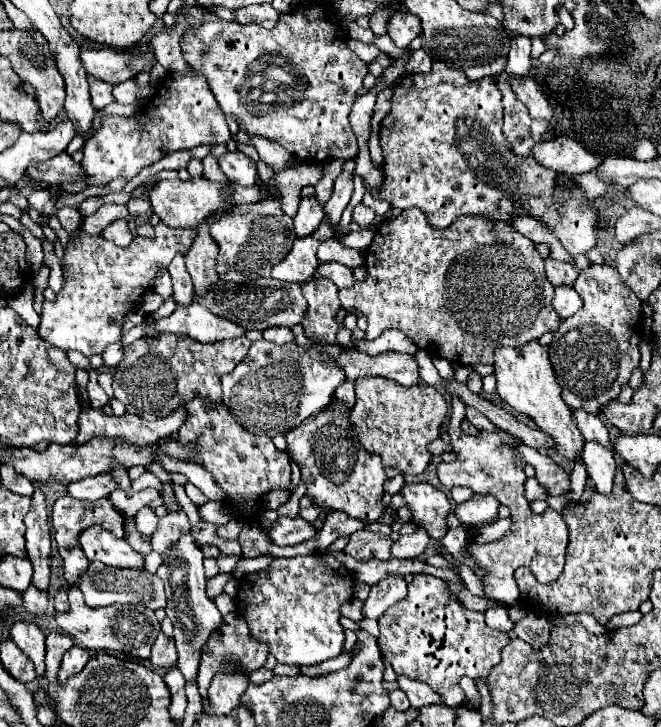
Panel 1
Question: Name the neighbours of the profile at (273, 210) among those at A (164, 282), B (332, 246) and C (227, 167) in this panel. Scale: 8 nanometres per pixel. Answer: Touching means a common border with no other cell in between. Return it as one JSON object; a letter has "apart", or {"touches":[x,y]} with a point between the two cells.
{"A":"apart","B":"apart","C":"apart"}

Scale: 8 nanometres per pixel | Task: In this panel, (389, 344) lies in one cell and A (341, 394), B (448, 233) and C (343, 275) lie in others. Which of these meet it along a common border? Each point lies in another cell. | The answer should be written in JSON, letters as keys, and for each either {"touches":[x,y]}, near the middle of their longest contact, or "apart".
{"A":"apart","B":{"touches":[397,329]},"C":"apart"}

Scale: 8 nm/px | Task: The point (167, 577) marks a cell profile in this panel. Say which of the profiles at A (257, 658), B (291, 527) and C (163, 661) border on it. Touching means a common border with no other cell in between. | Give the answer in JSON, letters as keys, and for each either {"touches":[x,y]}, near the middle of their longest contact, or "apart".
{"A":{"touches":[205,646]},"B":"apart","C":{"touches":[176,651]}}

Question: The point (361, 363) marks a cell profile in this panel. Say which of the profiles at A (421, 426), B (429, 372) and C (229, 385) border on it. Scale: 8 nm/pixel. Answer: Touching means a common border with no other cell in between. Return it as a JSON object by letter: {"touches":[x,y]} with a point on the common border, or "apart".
{"A":{"touches":[387,378]},"B":{"touches":[418,368]},"C":{"touches":[341,367]}}

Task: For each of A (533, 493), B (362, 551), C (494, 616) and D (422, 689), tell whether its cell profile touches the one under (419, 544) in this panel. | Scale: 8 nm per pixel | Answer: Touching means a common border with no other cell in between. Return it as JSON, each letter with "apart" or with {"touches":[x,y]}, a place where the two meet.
{"A":"apart","B":{"touches":[390,549]},"C":"apart","D":"apart"}

